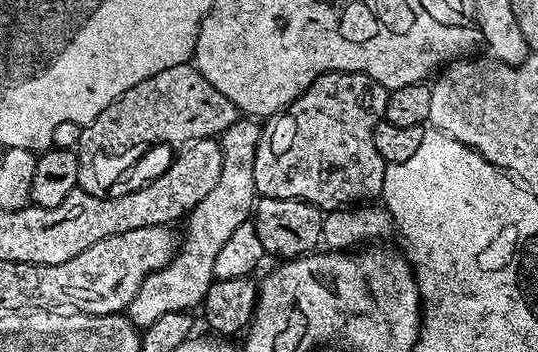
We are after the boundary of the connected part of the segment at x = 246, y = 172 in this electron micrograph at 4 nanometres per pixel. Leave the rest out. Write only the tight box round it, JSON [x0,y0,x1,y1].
[125,117,261,329]

